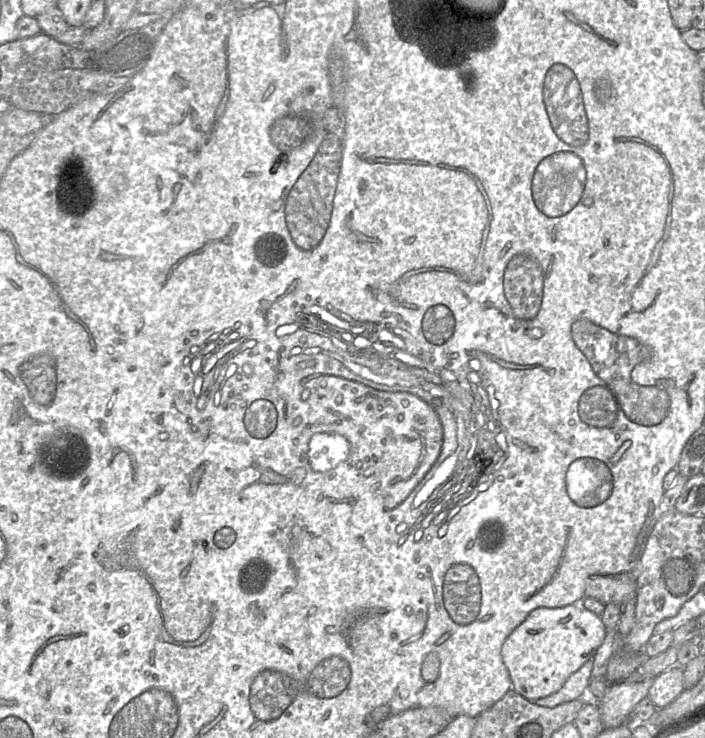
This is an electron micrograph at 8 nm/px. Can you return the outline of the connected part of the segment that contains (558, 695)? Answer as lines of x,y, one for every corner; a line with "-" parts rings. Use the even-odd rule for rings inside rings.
593,657
574,672
559,691
544,698
528,701
537,706
553,708
562,703
584,697
591,679
592,667

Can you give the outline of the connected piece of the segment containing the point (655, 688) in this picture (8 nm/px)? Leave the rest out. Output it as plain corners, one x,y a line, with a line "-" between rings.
676,664
655,677
648,697
656,708
664,708
684,690
683,667

